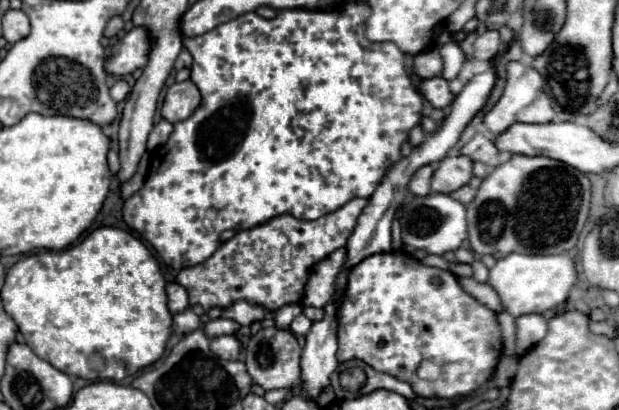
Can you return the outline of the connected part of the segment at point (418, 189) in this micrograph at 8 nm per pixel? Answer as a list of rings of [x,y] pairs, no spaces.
[[[422,166],[420,170],[416,170],[416,174],[410,178],[408,190],[416,196],[424,196],[430,192],[430,180],[432,180],[434,168],[432,166]]]

